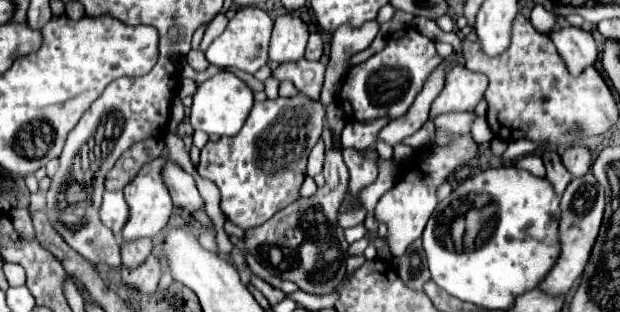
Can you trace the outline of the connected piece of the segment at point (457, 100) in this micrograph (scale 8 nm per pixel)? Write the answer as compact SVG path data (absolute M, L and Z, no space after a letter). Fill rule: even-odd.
M454 65L446 75L446 87L442 95L434 99L430 117L452 111L474 111L478 101L484 97L488 79L482 73L474 73L464 65Z

